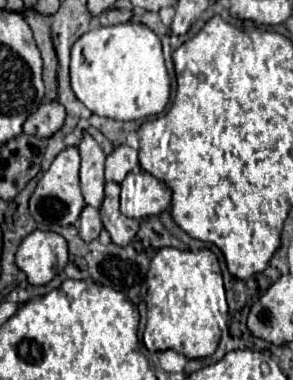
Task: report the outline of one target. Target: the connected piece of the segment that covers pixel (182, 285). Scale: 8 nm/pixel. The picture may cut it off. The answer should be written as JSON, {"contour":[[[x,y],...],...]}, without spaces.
{"contour":[[[165,247],[153,257],[145,283],[147,323],[142,341],[148,351],[175,349],[187,359],[213,355],[219,343],[221,327],[228,327],[229,319],[226,291],[217,257],[209,249],[191,253]]]}

